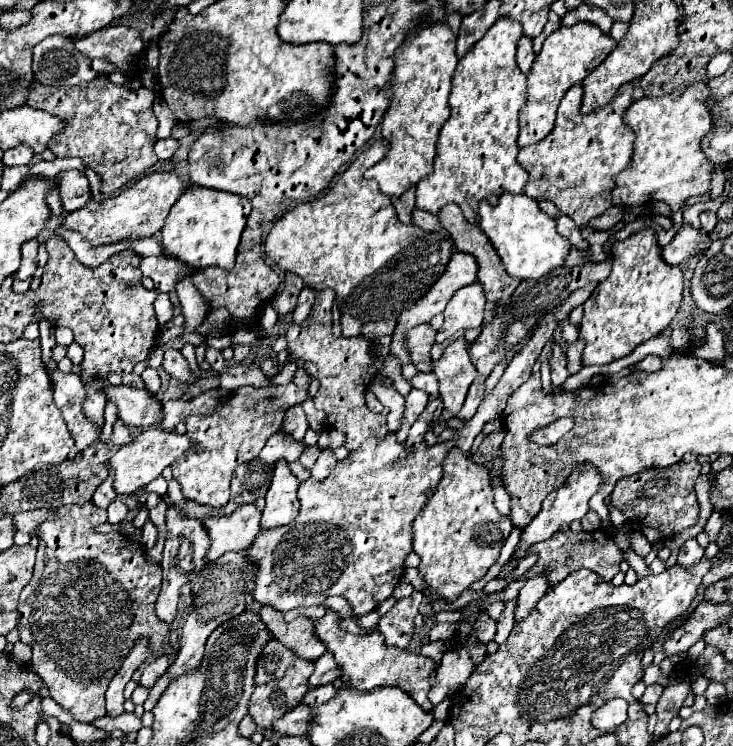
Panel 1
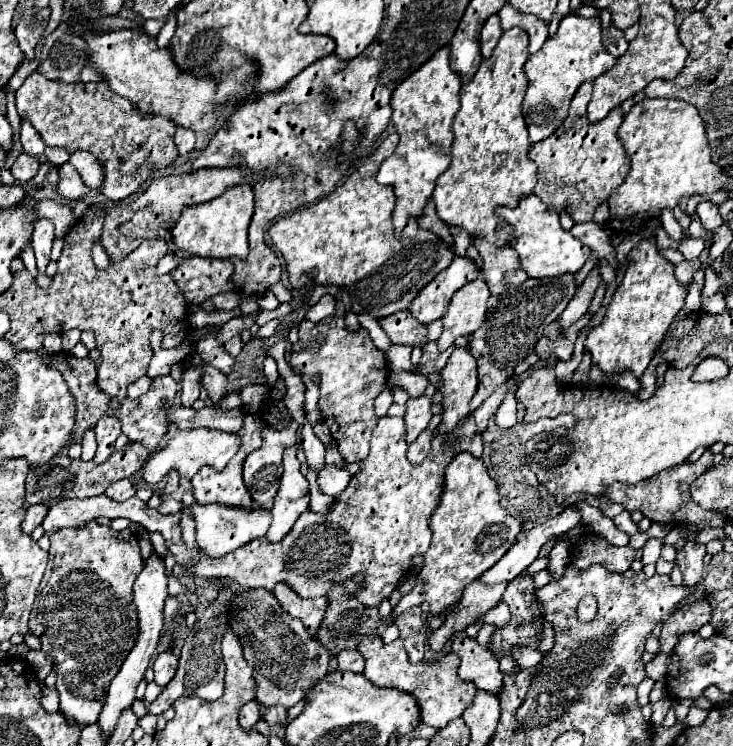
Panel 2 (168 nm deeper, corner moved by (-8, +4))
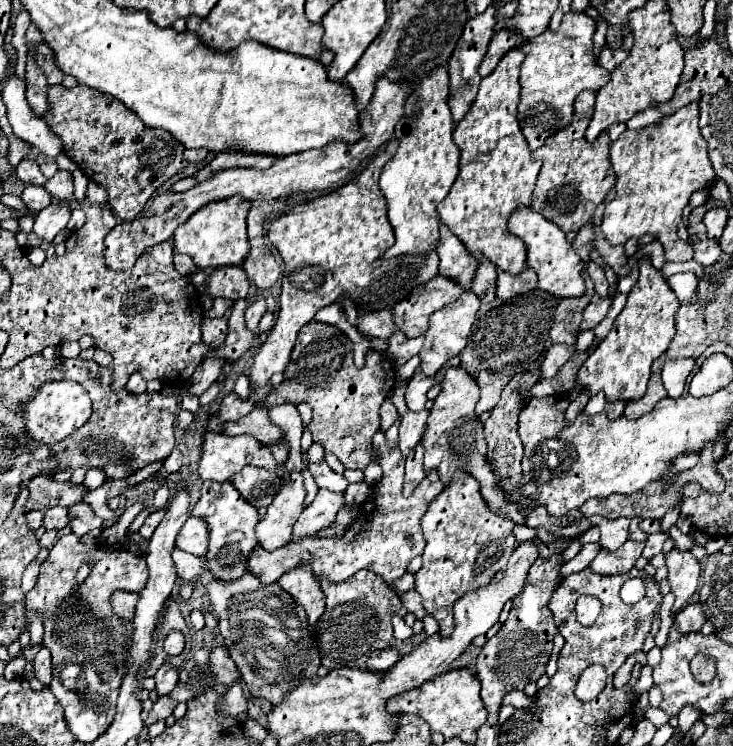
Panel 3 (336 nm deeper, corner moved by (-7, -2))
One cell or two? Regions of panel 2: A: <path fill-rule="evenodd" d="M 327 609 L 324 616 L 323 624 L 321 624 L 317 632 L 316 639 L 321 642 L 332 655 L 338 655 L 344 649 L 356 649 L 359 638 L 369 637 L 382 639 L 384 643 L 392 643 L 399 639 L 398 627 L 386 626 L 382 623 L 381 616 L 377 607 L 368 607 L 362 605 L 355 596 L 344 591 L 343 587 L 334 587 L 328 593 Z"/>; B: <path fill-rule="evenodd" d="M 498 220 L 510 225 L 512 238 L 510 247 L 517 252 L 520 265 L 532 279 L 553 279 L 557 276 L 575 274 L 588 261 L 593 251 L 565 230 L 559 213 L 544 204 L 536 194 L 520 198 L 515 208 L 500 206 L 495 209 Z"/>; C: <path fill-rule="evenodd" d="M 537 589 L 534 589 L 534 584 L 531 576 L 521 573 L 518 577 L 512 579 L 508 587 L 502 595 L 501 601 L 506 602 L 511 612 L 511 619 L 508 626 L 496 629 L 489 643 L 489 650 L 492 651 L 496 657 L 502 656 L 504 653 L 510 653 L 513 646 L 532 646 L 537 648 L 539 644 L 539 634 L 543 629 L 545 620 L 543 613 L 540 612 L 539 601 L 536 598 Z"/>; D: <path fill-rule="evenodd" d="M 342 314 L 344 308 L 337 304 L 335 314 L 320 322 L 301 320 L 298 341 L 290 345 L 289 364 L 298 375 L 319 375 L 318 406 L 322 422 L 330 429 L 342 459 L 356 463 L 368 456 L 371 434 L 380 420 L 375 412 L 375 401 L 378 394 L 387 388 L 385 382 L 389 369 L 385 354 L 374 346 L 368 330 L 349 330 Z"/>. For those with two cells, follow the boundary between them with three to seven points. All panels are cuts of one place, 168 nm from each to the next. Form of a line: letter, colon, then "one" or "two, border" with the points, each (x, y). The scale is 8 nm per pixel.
A: one
B: one
C: one
D: one

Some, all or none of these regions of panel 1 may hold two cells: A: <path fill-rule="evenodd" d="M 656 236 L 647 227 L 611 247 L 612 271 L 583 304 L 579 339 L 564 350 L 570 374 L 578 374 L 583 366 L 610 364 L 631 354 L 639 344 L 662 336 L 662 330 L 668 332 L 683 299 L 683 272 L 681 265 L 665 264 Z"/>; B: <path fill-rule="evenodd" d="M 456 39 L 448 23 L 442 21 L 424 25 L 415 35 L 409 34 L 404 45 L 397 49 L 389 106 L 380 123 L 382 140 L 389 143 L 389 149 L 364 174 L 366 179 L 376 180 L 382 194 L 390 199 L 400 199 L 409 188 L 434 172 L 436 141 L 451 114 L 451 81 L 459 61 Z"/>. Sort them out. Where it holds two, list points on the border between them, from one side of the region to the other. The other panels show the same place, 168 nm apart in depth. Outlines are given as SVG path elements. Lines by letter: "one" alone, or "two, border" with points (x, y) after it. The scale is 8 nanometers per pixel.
A: two, border (579, 339), (583, 341), (584, 345), (581, 355), (581, 363), (583, 365)
B: one

